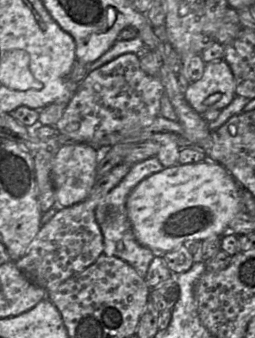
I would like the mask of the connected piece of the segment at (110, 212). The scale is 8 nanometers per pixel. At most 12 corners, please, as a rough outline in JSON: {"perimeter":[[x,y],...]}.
{"perimeter":[[156,156],[135,163],[101,199],[95,219],[103,254],[144,279],[155,253],[136,240],[126,200],[140,181],[165,167]]}

